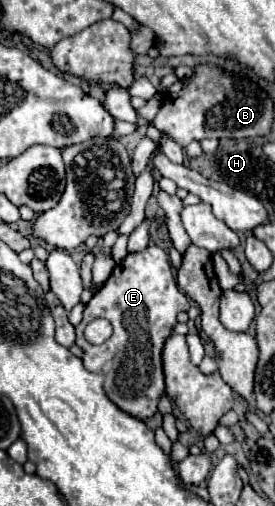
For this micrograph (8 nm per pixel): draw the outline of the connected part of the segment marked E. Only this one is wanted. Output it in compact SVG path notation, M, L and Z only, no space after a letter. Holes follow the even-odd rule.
M148 245L148 249L138 251L138 253L128 253L124 261L120 261L108 281L94 293L94 297L88 301L84 309L84 319L76 327L76 345L84 349L84 367L92 373L100 373L104 377L104 391L108 397L126 413L138 417L138 419L148 419L158 411L158 399L164 395L164 375L162 375L162 343L166 341L166 335L172 335L172 329L176 325L176 315L178 311L188 311L188 299L186 295L178 289L174 277L172 277L172 267L168 253L164 249L158 249L156 245ZM98 317L106 317L114 333L112 337L102 343L102 345L92 345L84 339L84 327Z

